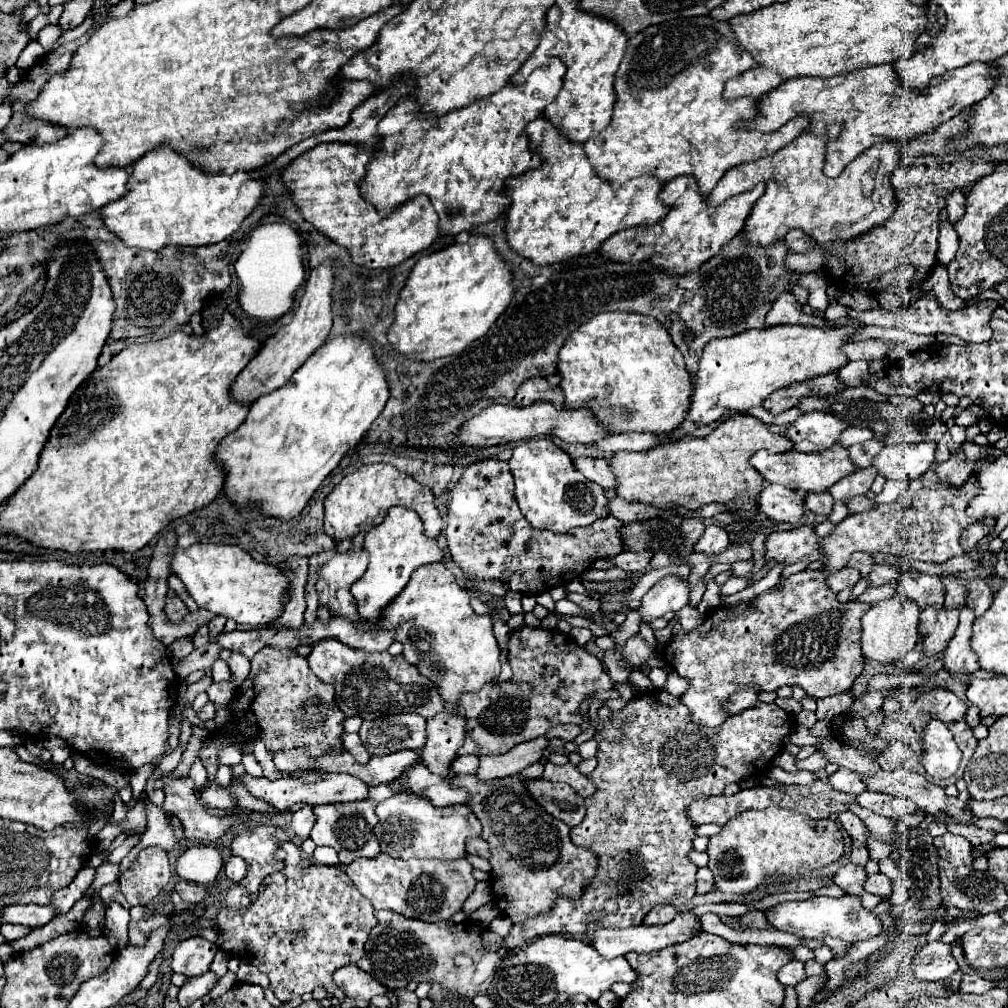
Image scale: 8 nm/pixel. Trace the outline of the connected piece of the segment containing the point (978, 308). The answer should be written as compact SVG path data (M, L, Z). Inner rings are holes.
M926 294L920 300L912 300L910 306L906 310L902 310L900 320L904 322L904 326L914 332L914 334L956 334L966 342L986 342L992 336L992 330L988 326L988 320L992 316L992 310L998 308L998 302L994 300L982 300L974 306L969 306L966 310L958 310L958 312L948 312L948 310L940 310L936 304L936 298L932 294Z

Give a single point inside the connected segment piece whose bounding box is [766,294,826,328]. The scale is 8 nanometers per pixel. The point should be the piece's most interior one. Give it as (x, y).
(787, 310)

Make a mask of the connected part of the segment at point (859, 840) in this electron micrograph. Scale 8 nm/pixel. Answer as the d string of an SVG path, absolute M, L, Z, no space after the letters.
M852 812L838 814L838 820L844 826L844 830L848 832L848 836L852 838L852 846L854 848L866 848L866 844L868 844L868 830L862 824L862 820L856 814L852 814Z

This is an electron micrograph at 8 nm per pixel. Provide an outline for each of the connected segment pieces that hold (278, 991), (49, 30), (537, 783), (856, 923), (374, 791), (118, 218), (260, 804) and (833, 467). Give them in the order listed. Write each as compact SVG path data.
M310 864L306 868L286 866L266 876L258 898L248 908L232 912L224 906L218 910L216 946L264 972L270 978L270 988L282 1002L312 992L318 986L334 998L346 1000L346 994L334 986L332 974L364 956L364 944L378 920L370 900L342 876L342 868L324 864Z
M46 26L46 28L42 28L42 30L38 32L38 42L40 42L40 46L42 46L44 50L50 50L60 36L62 36L62 32L60 32L58 26Z
M538 778L528 782L528 790L548 814L560 818L570 828L578 826L584 820L584 800L568 784L546 782L544 778Z
M818 896L814 900L806 902L784 902L776 904L766 910L766 920L774 926L774 930L790 932L800 938L840 938L846 942L858 942L858 940L868 940L876 936L876 932L882 930L880 918L866 910L862 906L862 900L858 896L842 896L842 898L830 898L830 896Z
M382 784L382 786L370 788L370 798L366 798L366 802L314 806L314 814L318 816L318 820L314 824L314 844L334 848L338 852L340 864L350 864L350 862L354 862L354 858L360 858L360 856L374 858L380 852L378 840L374 836L374 826L378 822L374 808L378 806L380 800L384 800L384 790L388 792L388 796L392 796L390 784Z
M160 146L144 154L136 164L130 166L130 186L126 186L124 198L110 202L100 210L106 230L118 234L126 246L140 250L162 250L164 246L208 246L218 244L232 236L242 220L252 212L256 202L262 198L264 180L250 180L248 172L236 172L234 176L226 174L202 174L186 156L178 154L170 146Z
M238 779L233 783L234 795L239 806L247 810L279 814L280 812L265 801L253 797Z
M840 444L832 446L830 450L822 452L822 454L802 454L798 450L790 450L786 454L770 454L766 450L760 450L752 456L750 464L770 482L770 484L782 484L786 488L792 490L802 490L802 492L828 492L830 486L834 486L836 482L840 482L842 478L854 474L858 470L858 466L854 466L854 462L848 458L848 450Z

